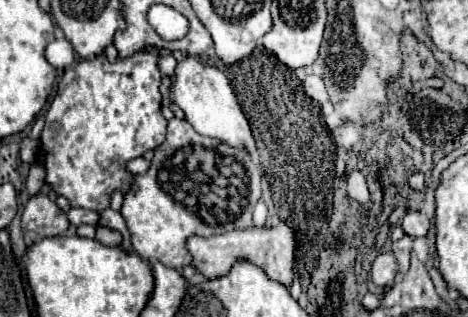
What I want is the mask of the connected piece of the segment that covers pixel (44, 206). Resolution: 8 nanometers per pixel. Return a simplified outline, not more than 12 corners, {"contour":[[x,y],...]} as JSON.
{"contour":[[42,194],[28,200],[22,230],[28,244],[62,236],[68,218]]}

